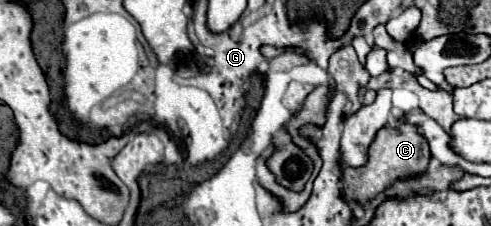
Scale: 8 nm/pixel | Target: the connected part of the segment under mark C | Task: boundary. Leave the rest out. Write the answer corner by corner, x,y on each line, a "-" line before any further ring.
401,121
397,129
391,129
389,125
381,127
369,147
369,159
363,167
345,167
343,177
341,177
341,191
347,201
357,201
365,203
373,199
377,193
381,193
385,187
389,187
395,179
405,177
405,175
415,175
423,173
429,165
431,153
429,153
429,143
427,139
419,133
417,125
411,125
407,121

